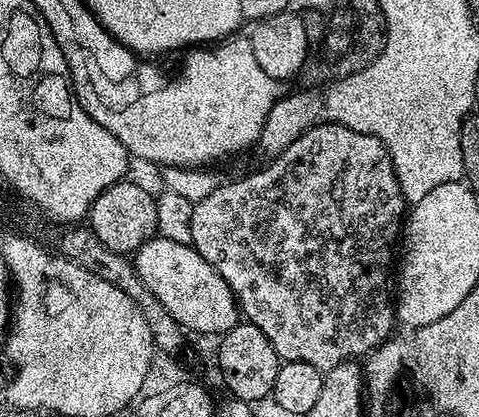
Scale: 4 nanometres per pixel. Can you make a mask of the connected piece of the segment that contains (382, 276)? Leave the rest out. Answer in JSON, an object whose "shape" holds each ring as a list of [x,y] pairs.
{"shape":[[[335,123],[317,124],[300,134],[275,160],[269,161],[259,172],[250,172],[239,180],[230,180],[219,188],[211,190],[207,196],[193,201],[191,210],[191,244],[202,257],[209,262],[228,282],[238,300],[240,312],[249,323],[264,330],[264,338],[272,342],[279,361],[295,360],[308,362],[324,374],[340,366],[340,362],[365,357],[389,340],[396,328],[396,304],[392,299],[392,272],[390,276],[390,259],[395,259],[394,239],[399,239],[404,228],[404,217],[408,212],[408,203],[402,196],[400,182],[397,180],[393,160],[385,148],[384,142],[372,134],[362,134],[348,126]]]}

